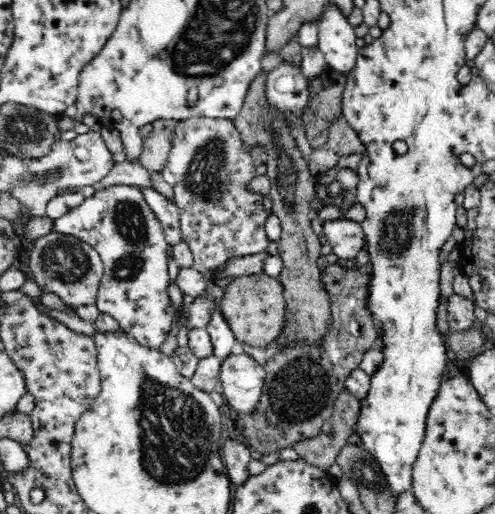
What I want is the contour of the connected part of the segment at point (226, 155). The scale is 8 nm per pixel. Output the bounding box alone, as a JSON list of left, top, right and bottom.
[160,117,272,272]

